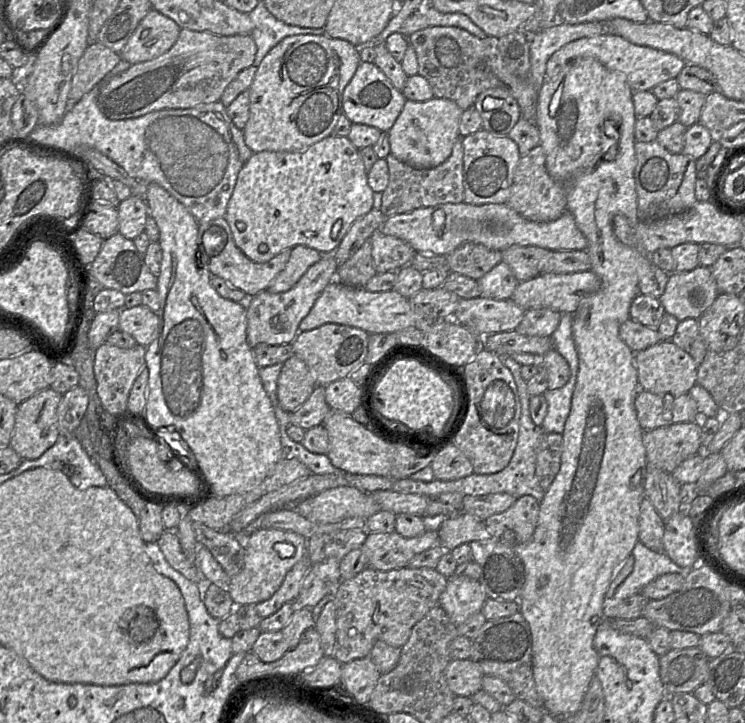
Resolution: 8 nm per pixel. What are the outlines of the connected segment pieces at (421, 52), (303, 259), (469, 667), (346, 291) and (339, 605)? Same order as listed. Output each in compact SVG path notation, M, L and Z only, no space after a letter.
M428 26L408 36L408 42L416 52L418 74L430 84L433 98L452 100L464 111L473 107L480 93L489 88L500 87L507 89L517 100L521 116L535 123L539 90L533 84L530 74L530 44L526 33L522 30L516 30L502 37L487 36L481 39L455 26Z
M297 245L292 248L285 268L276 276L266 289L270 293L282 293L290 290L323 254L316 249Z
M471 659L451 660L445 669L445 680L455 696L471 697L482 689L484 674Z
M337 279L329 283L300 322L299 331L309 331L324 324L335 323L356 327L369 334L394 333L407 327L426 328L439 321L425 321L411 307L409 298L394 290L370 292L363 287L345 285Z
M409 566L389 571L366 567L353 578L342 580L334 590L336 633L332 656L343 665L369 657L377 641L403 647L414 625L438 605L447 581L436 569Z

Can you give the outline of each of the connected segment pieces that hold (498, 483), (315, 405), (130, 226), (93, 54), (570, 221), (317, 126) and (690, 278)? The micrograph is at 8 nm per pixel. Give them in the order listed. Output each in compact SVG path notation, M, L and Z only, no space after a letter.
M501 356L503 364L512 373L515 381L519 401L520 401L520 421L519 432L516 447L508 465L501 471L494 474L471 474L464 478L451 481L443 481L433 479L430 482L414 480L410 477L399 480L393 480L392 489L396 492L420 494L428 498L436 498L440 494L448 492L457 492L463 495L480 496L496 493L507 493L513 496L515 499L524 495L530 495L534 497L539 503L543 500L545 491L540 486L538 478L535 474L536 466L536 449L539 445L541 435L544 433L540 426L534 424L530 417L529 412L529 399L530 396L527 392L527 381L525 381L520 374L521 365L519 365L512 357Z
M317 385L309 398L294 412L290 413L290 423L304 430L323 423L331 410L326 402L325 387Z
M132 195L120 202L118 210L118 232L133 240L144 232L149 216L148 206L141 196Z
M101 43L90 44L80 58L77 71L72 78L68 110L96 85L101 84L121 60L119 53Z
M461 202L418 208L386 218L380 231L405 241L416 253L444 256L465 243L481 244L496 251L513 245L536 246L549 251L586 250L587 247L584 235L568 211L556 220L535 222L525 219L506 203L476 205Z
M292 35L282 39L261 61L248 90L250 98L250 114L248 122L243 129L246 145L253 153L259 153L262 151L298 152L330 136L340 115L343 113L342 97L344 89L354 76L360 62L359 49L346 40L331 38L328 35Z
M697 266L689 272L673 272L664 293L658 298L666 313L677 320L696 319L719 295L709 267Z

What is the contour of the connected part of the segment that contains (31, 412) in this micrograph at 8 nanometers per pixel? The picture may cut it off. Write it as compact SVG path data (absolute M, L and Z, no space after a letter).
M48 387L18 404L14 431L9 445L23 460L39 458L47 449L52 447L60 437L57 407L62 395L63 394Z

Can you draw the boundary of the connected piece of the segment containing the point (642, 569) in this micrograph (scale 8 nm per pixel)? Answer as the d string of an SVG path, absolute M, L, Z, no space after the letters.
M640 541L635 544L632 554L633 570L616 589L614 600L622 601L640 593L644 586L661 575L679 573L685 578L691 570L678 566L664 552L652 551Z

